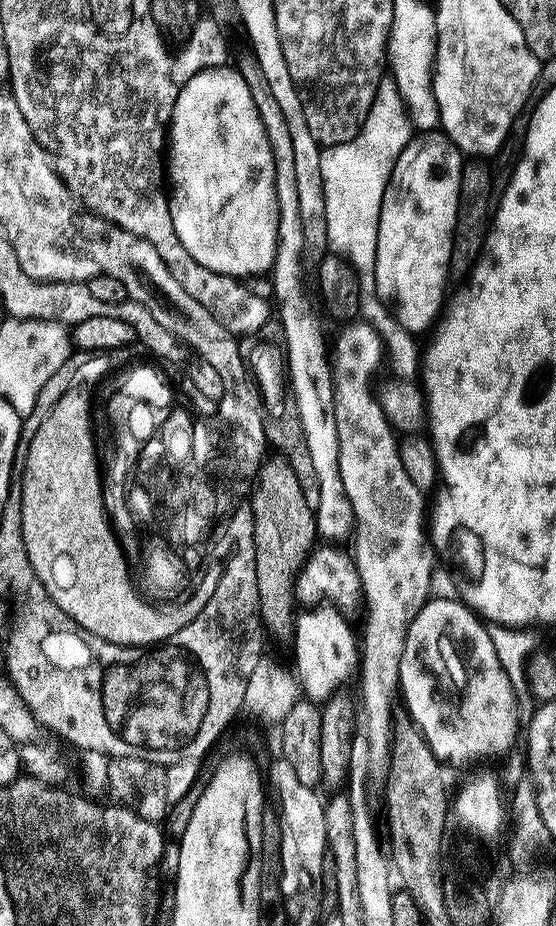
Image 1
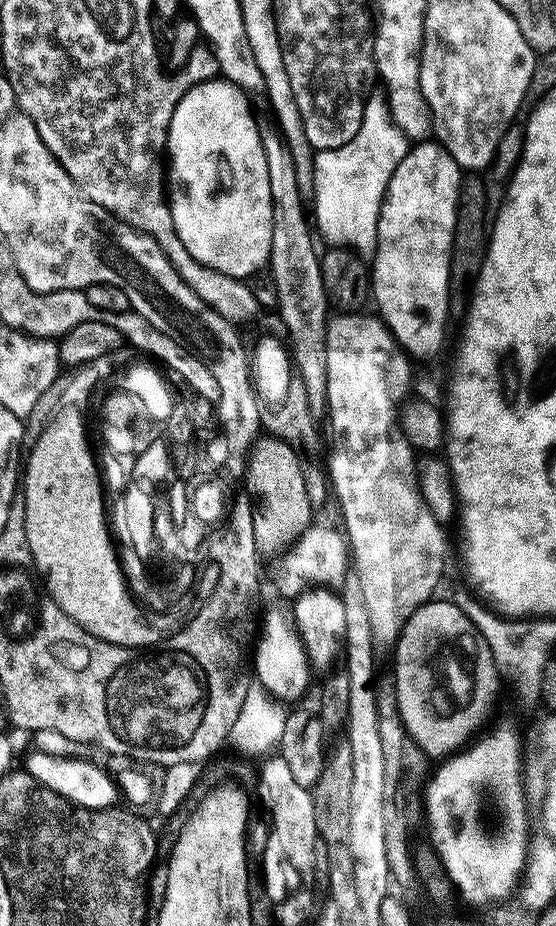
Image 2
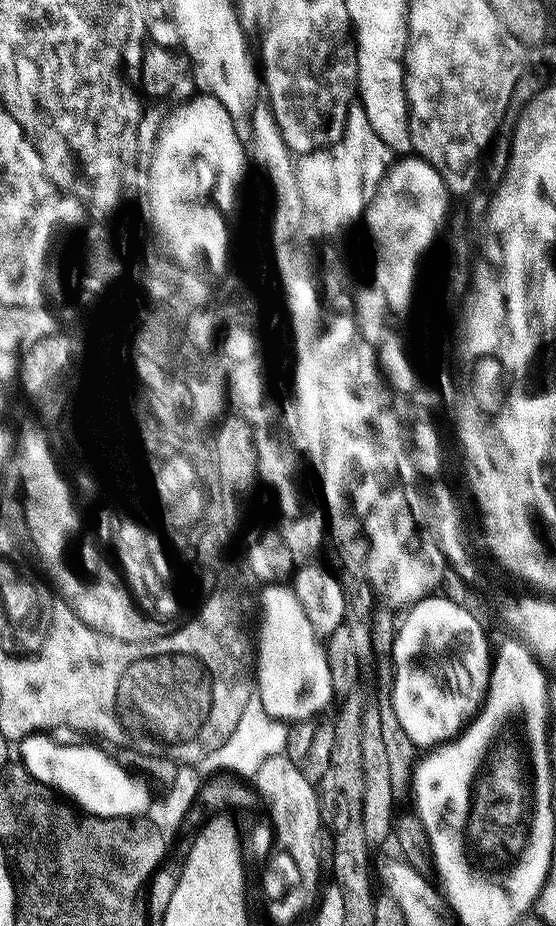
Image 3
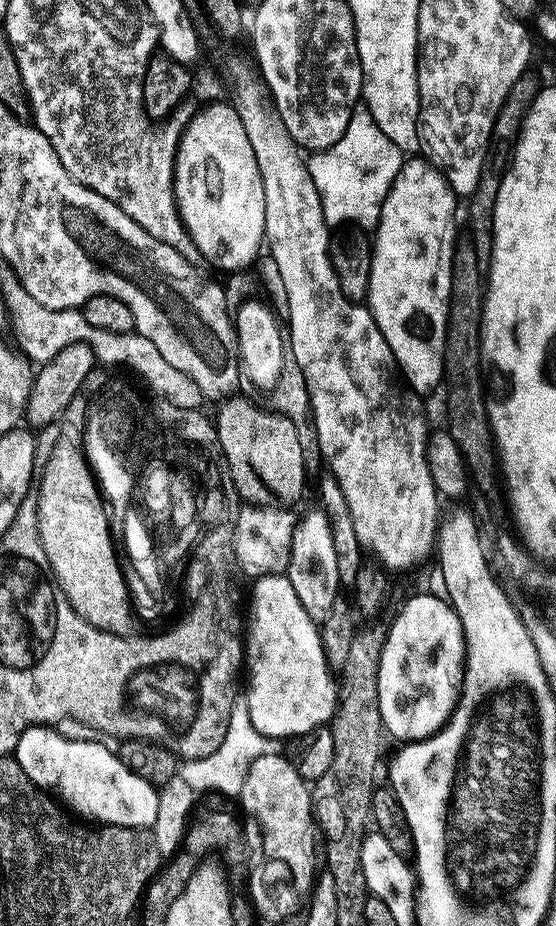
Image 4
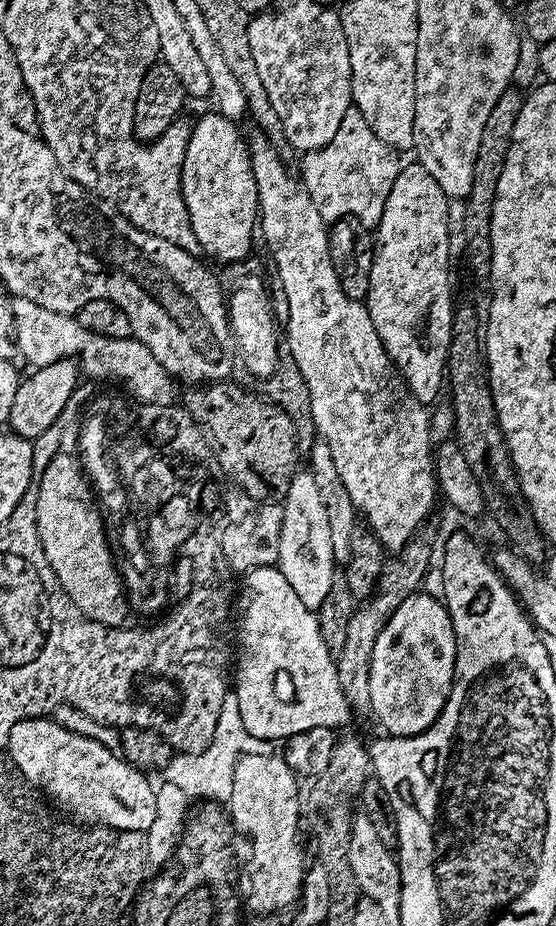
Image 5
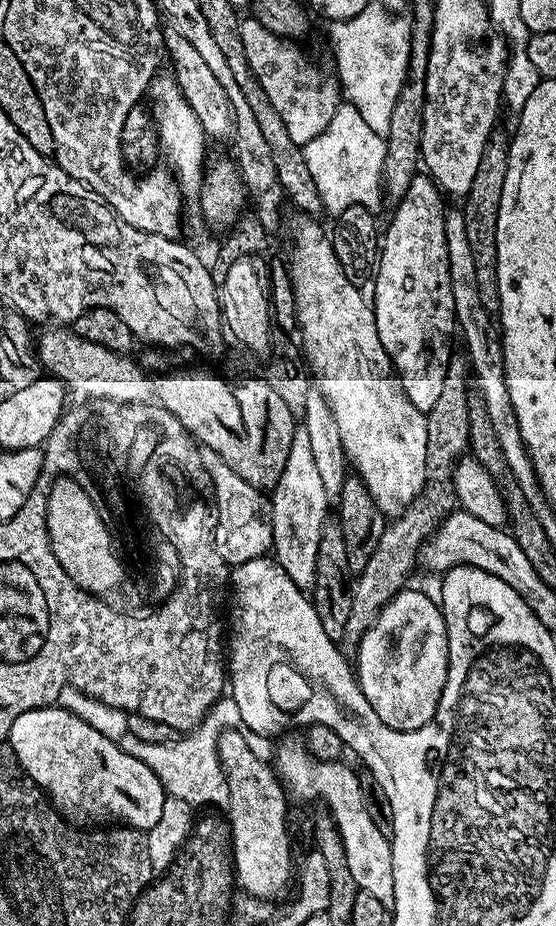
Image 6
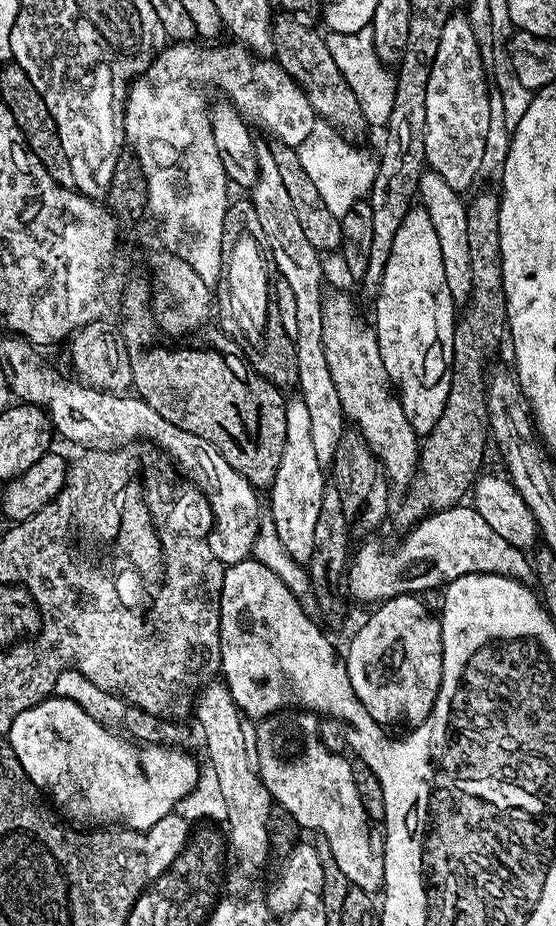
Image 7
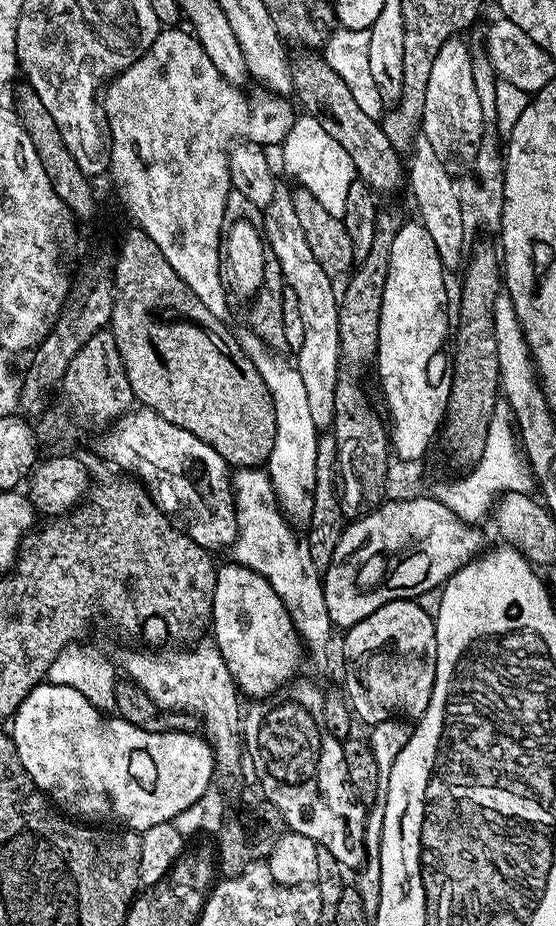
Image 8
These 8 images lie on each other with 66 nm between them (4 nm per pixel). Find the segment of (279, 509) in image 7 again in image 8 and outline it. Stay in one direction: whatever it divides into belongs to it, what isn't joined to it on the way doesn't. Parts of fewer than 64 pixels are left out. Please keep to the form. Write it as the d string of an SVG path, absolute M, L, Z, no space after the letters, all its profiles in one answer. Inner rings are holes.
M250 330L240 336L239 351L245 352L254 362L262 382L266 382L268 393L272 395L272 413L276 419L274 430L274 450L270 450L266 461L266 471L276 491L280 511L296 526L307 525L310 510L314 510L314 458L316 457L316 438L318 429L309 411L309 399L302 386L301 375L295 363L268 348Z

